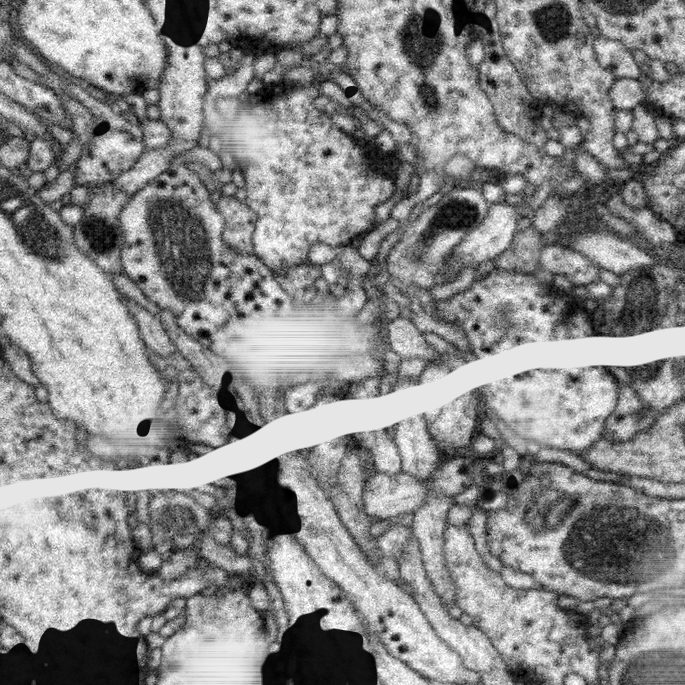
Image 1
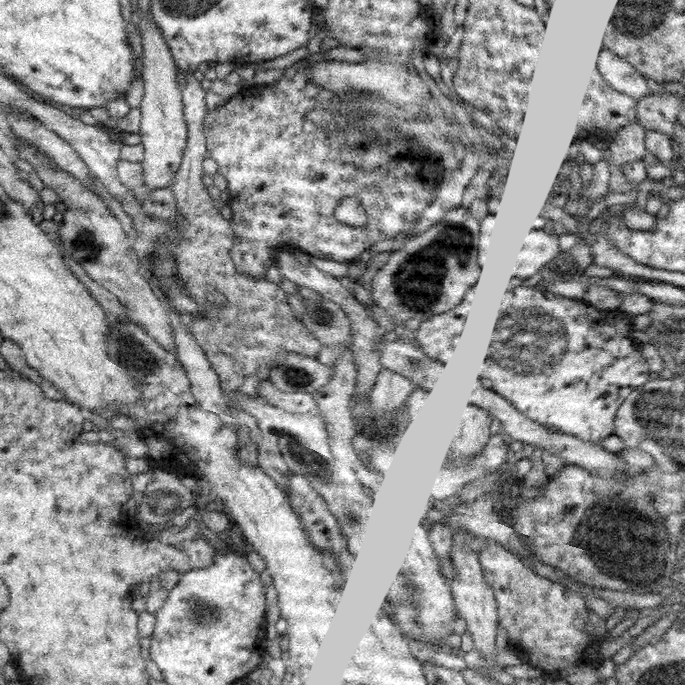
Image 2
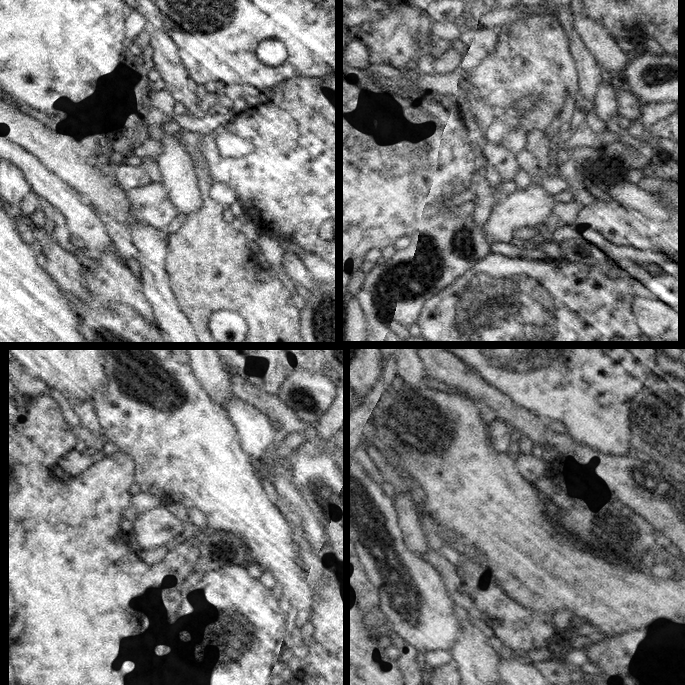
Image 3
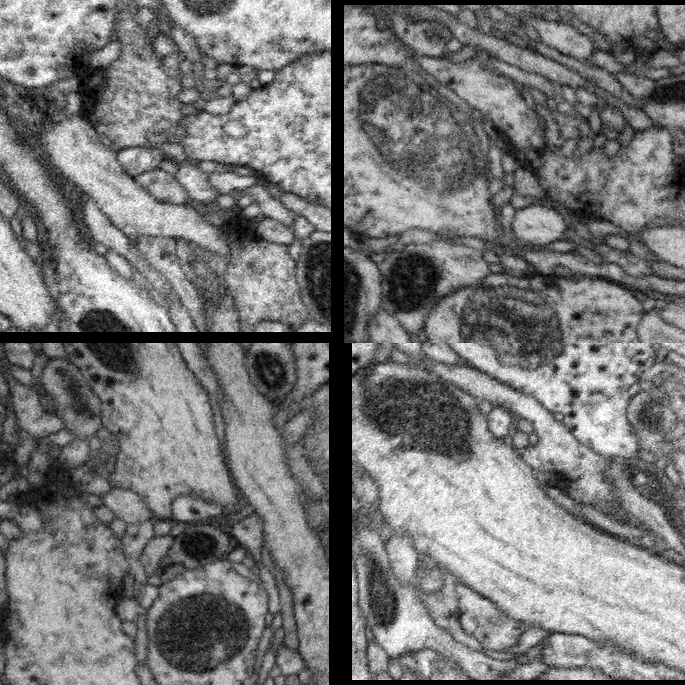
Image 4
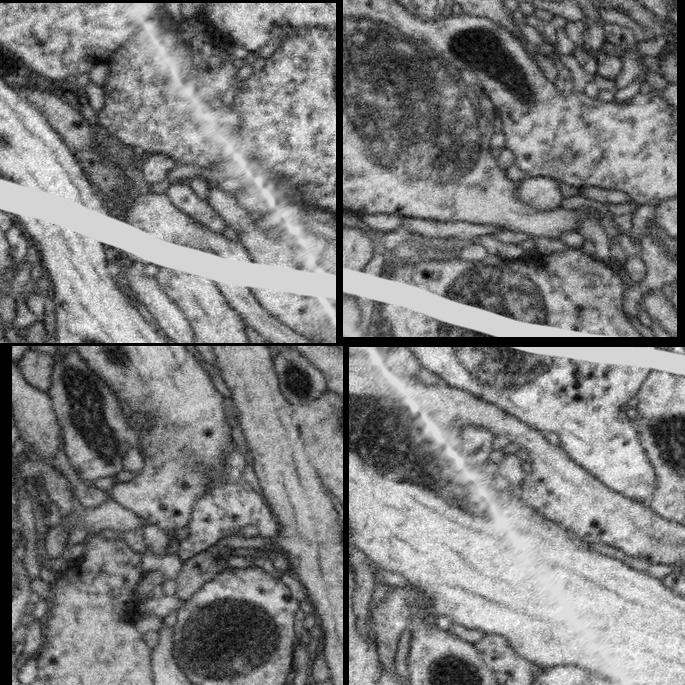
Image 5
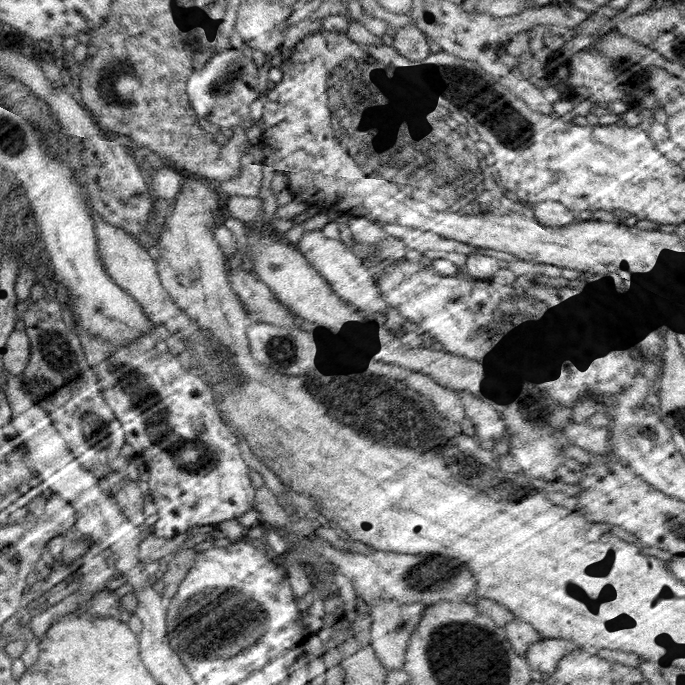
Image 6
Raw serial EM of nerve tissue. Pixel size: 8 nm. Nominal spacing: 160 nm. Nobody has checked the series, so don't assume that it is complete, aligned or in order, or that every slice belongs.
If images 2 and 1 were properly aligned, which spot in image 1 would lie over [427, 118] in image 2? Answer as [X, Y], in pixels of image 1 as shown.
[447, 112]

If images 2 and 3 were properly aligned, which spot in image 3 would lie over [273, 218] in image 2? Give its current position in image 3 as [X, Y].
[286, 235]

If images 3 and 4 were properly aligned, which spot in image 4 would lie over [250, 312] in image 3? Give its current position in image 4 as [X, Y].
[246, 279]

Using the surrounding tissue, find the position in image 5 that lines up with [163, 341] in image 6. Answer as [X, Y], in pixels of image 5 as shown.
[178, 355]

